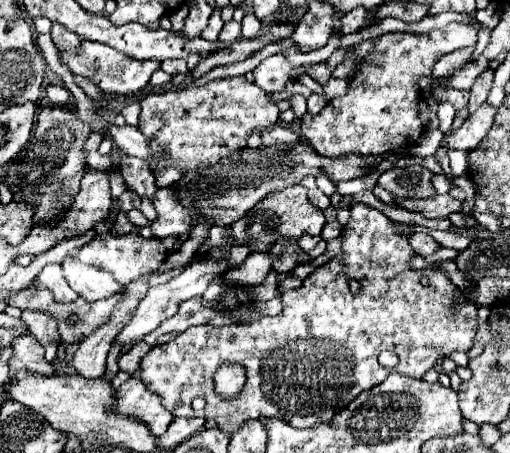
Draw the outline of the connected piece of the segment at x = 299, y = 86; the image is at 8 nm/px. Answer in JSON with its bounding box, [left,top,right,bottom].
[272,80,312,101]

